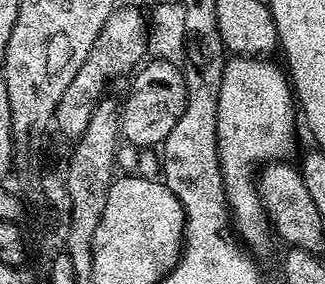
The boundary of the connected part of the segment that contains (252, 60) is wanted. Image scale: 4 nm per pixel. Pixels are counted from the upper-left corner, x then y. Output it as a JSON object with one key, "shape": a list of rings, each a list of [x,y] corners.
{"shape":[[[263,56],[228,57],[225,76],[221,76],[221,92],[217,96],[217,148],[219,167],[223,173],[223,187],[227,193],[227,209],[234,233],[248,247],[265,245],[267,237],[272,237],[273,234],[272,223],[268,219],[263,198],[259,194],[257,168],[262,168],[269,162],[290,159],[292,157],[290,154],[295,150],[295,118],[297,122],[295,95],[288,75],[280,67],[279,71],[269,61],[271,60]]]}

